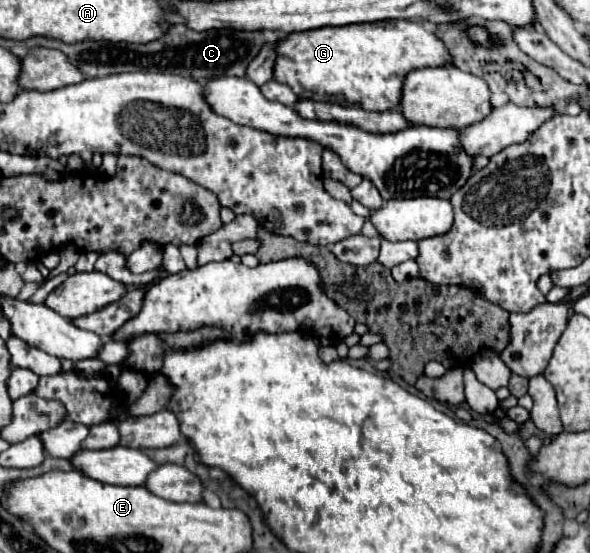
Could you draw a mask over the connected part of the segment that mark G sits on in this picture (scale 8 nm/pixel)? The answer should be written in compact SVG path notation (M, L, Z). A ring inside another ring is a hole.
M389 19L377 23L357 23L343 27L319 27L301 33L289 33L275 43L275 71L273 79L289 85L299 99L315 99L329 103L343 103L363 107L367 111L389 111L401 101L403 77L419 67L439 67L449 61L443 43L429 33L421 23L407 19Z

